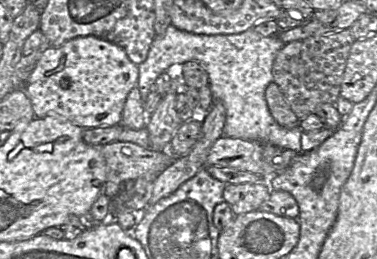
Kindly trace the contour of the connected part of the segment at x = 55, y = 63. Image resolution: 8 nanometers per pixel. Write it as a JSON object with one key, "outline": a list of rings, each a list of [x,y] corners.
{"outline":[[[82,36],[73,38],[59,47],[48,47],[46,50],[44,50],[43,54],[37,61],[34,69],[32,70],[26,81],[25,92],[31,101],[35,117],[37,118],[43,118],[49,114],[56,114],[83,129],[95,127],[110,127],[121,123],[122,112],[127,96],[129,92],[138,84],[138,76],[138,65],[134,64],[129,59],[126,52],[121,47],[95,36]]]}

